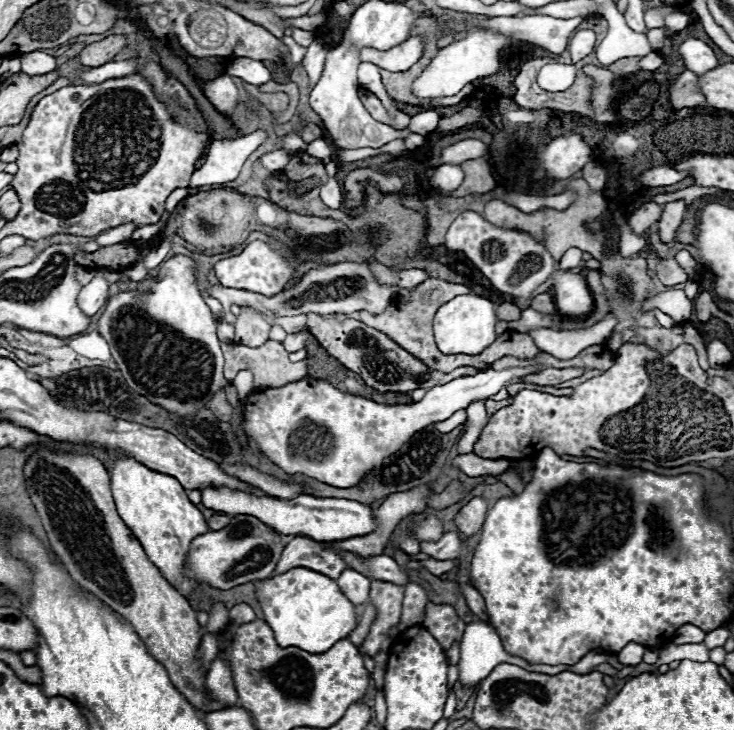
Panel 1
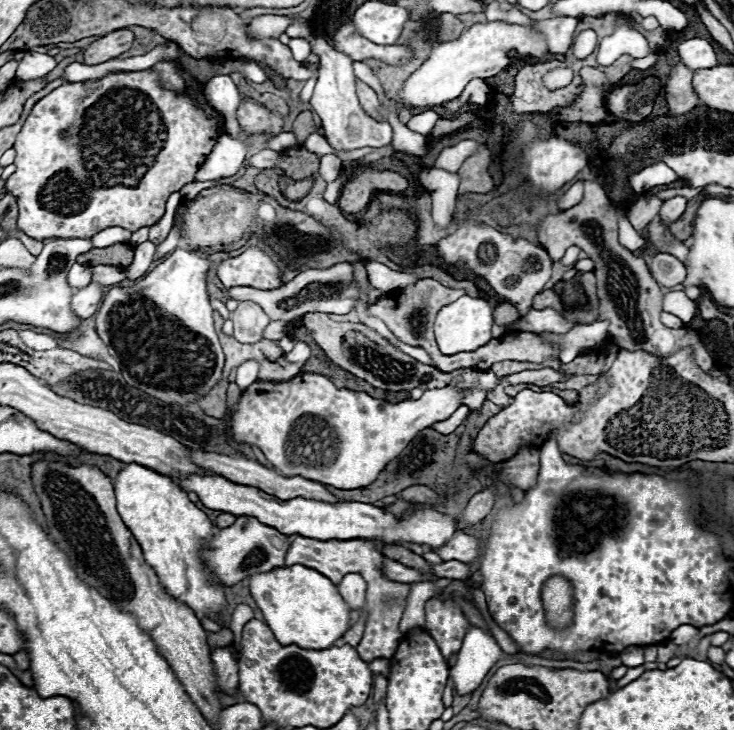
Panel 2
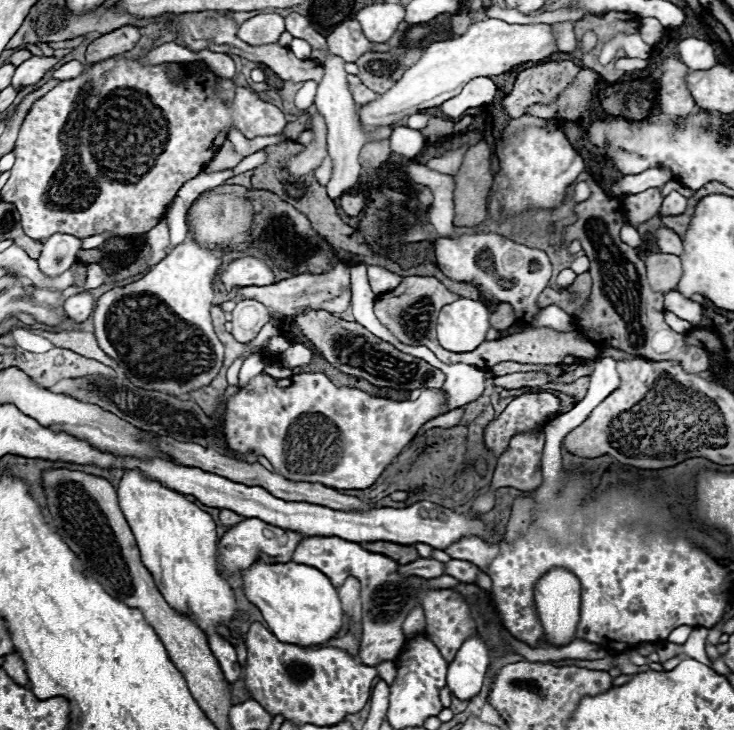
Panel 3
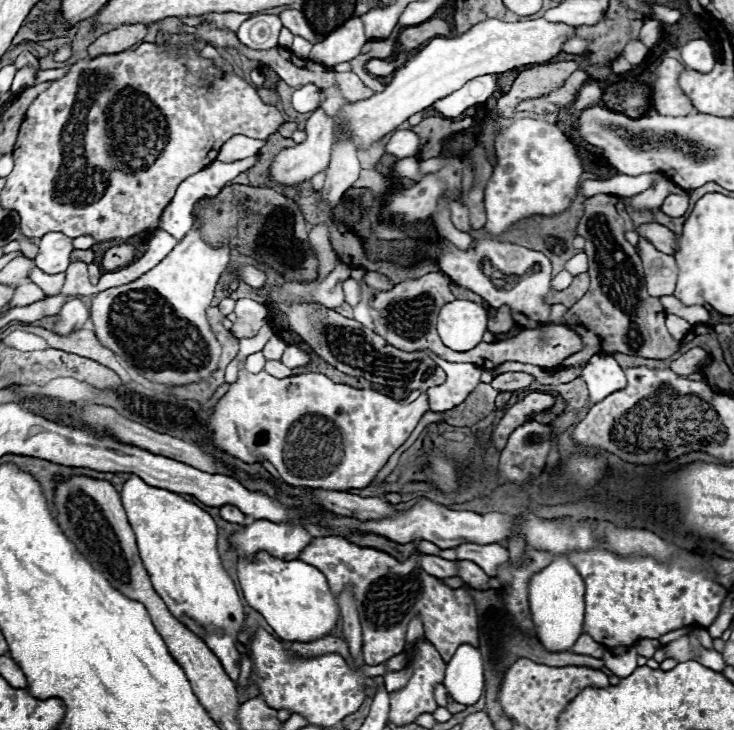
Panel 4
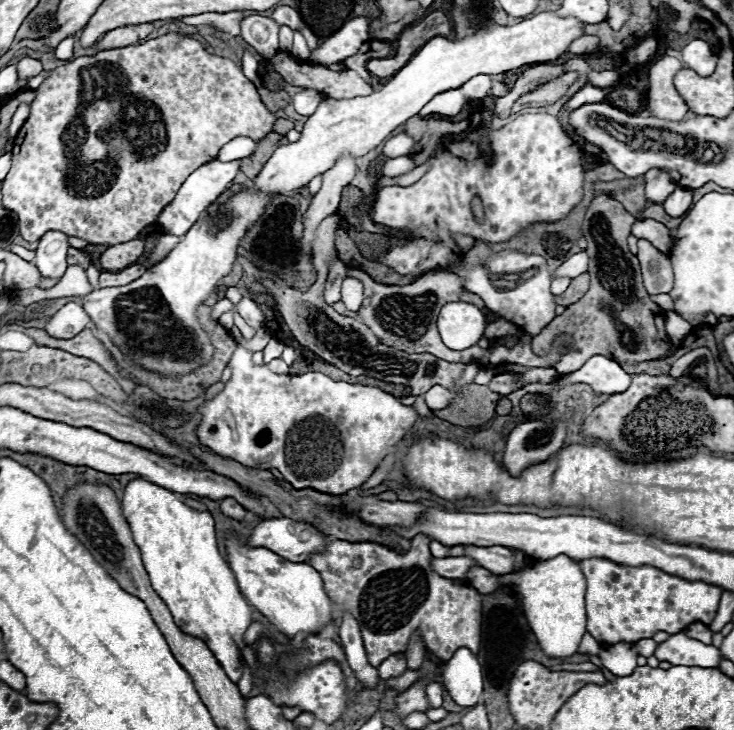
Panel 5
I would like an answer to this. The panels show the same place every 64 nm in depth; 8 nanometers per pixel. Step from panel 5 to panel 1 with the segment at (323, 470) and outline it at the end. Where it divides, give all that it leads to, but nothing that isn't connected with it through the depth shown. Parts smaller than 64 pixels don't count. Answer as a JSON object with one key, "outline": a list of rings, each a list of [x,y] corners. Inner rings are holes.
{"outline":[[[514,366],[506,370],[484,370],[476,376],[456,378],[448,384],[434,386],[420,402],[384,406],[362,396],[336,390],[332,384],[316,378],[304,378],[284,388],[268,388],[252,392],[244,404],[244,430],[252,436],[260,450],[288,474],[306,474],[338,488],[356,486],[370,470],[382,466],[382,460],[402,448],[414,432],[442,422],[472,402],[488,400],[508,384],[522,376],[536,374],[546,366]],[[308,428],[308,432],[298,432]]]}

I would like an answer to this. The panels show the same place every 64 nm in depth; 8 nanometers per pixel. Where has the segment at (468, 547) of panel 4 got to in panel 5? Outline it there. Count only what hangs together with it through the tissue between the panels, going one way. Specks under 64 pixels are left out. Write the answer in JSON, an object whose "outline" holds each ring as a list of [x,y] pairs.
{"outline":[[[466,546],[464,554],[468,558],[474,558],[482,568],[490,570],[492,574],[510,574],[510,572],[514,572],[512,550],[506,548],[506,546],[490,546],[490,548]]]}

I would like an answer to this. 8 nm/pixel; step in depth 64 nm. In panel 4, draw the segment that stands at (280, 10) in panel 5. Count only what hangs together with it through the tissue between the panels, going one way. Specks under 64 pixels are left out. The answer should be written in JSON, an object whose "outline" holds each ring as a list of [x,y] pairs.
{"outline":[[[284,10],[284,12],[280,14],[280,20],[282,20],[282,24],[284,24],[294,36],[302,36],[302,38],[306,38],[306,40],[312,42],[312,44],[318,44],[318,42],[320,42],[320,38],[314,34],[314,30],[310,28],[310,24],[308,24],[308,20],[304,18],[302,12],[298,12],[298,10]]]}

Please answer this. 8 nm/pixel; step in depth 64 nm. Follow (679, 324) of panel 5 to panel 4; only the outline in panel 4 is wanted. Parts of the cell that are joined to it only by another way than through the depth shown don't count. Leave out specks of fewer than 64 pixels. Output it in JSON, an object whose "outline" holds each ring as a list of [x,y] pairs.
{"outline":[[[666,316],[666,326],[676,338],[684,338],[688,334],[688,330],[692,328],[692,324],[688,324],[686,320],[682,320],[678,316]]]}

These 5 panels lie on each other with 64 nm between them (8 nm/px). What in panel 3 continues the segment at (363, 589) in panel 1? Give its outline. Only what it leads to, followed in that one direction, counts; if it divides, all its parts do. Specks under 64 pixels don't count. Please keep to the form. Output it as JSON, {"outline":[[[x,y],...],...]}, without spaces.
{"outline":[[[350,576],[346,578],[346,582],[338,588],[340,600],[342,600],[342,608],[348,616],[352,616],[352,626],[350,630],[360,626],[360,610],[362,610],[362,602],[360,602],[360,582],[358,578]]]}

